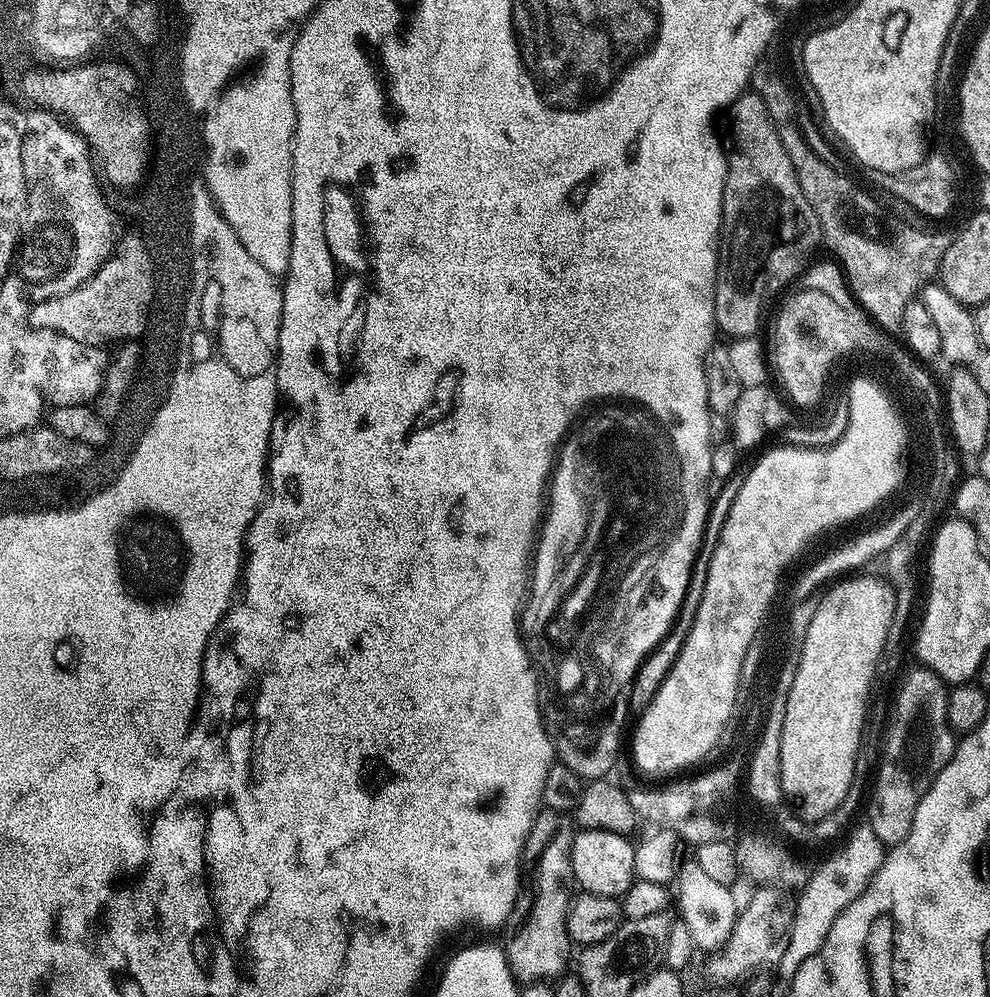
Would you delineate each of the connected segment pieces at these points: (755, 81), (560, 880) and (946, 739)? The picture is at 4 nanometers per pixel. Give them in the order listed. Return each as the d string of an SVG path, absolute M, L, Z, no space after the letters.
M768 70L765 76L753 72L750 88L766 102L770 118L777 123L778 138L782 146L786 146L786 154L790 154L798 186L802 186L806 202L810 202L816 212L823 247L833 252L852 295L885 332L899 333L904 327L904 311L908 304L917 299L924 285L939 273L940 259L946 254L949 237L923 232L912 224L903 224L887 216L874 197L867 196L858 185L839 176L788 121L796 112L796 100L787 82L775 70Z
M541 810L532 820L528 843L530 852L536 855L536 869L520 893L518 904L522 911L511 917L508 937L502 941L508 965L517 981L555 981L565 975L568 955L574 952L573 942L568 937L568 907L574 895L573 835L573 821L565 813Z
M926 667L916 669L905 678L896 692L896 709L892 712L892 725L888 728L888 741L884 744L884 761L879 761L880 773L875 773L876 789L872 792L872 805L868 808L866 823L878 834L885 846L895 846L910 834L914 810L930 790L934 778L944 769L946 762L956 753L957 737L948 725L946 706L949 689Z

